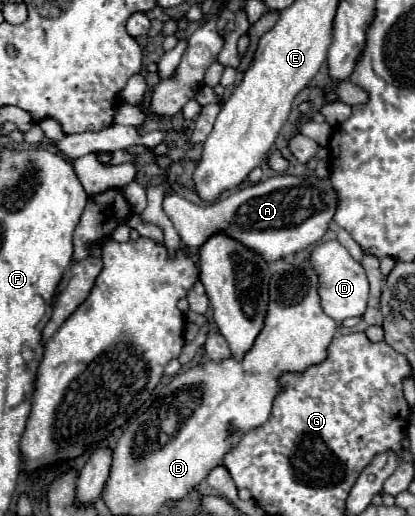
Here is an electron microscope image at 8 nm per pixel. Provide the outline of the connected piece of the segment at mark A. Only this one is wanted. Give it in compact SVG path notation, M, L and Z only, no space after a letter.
M278 173L260 183L246 185L230 197L220 199L208 207L194 205L176 193L166 193L164 209L174 223L180 239L192 251L198 251L198 247L216 231L224 231L260 253L270 263L294 255L322 239L336 211L336 193L328 177L294 177Z

